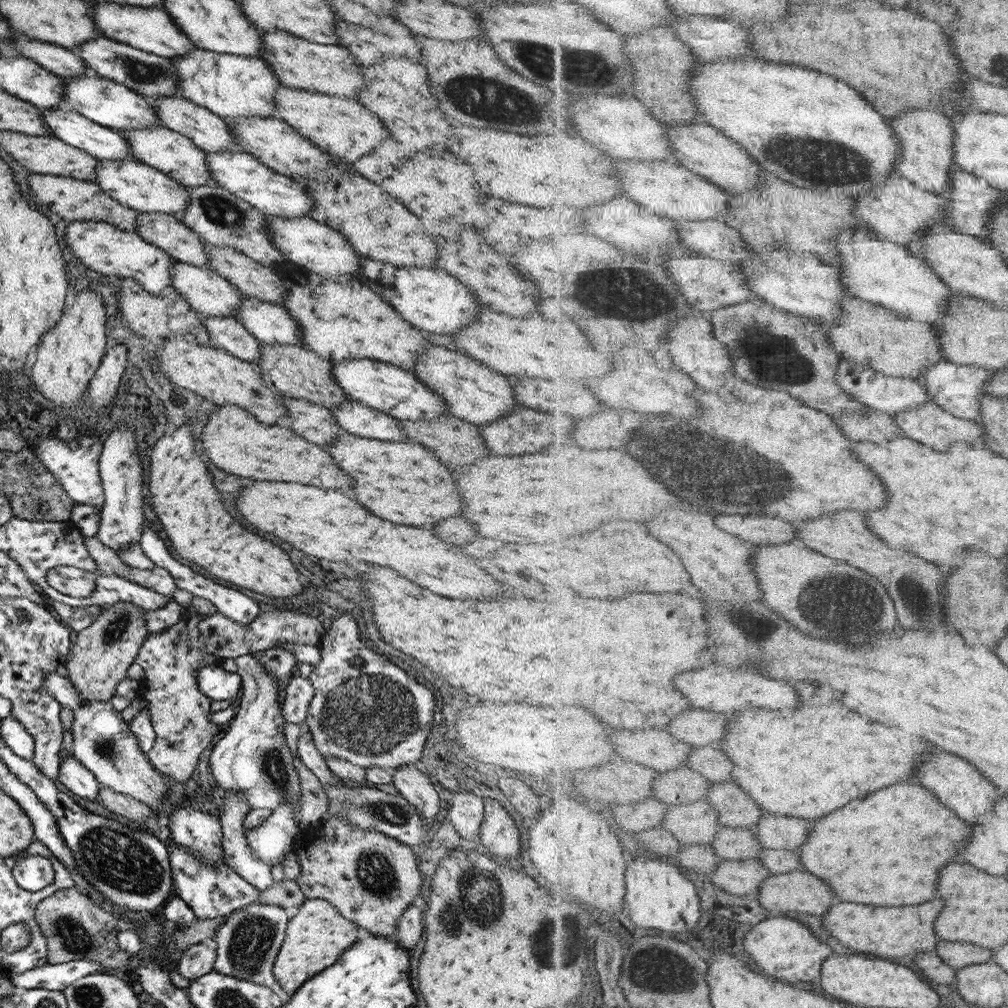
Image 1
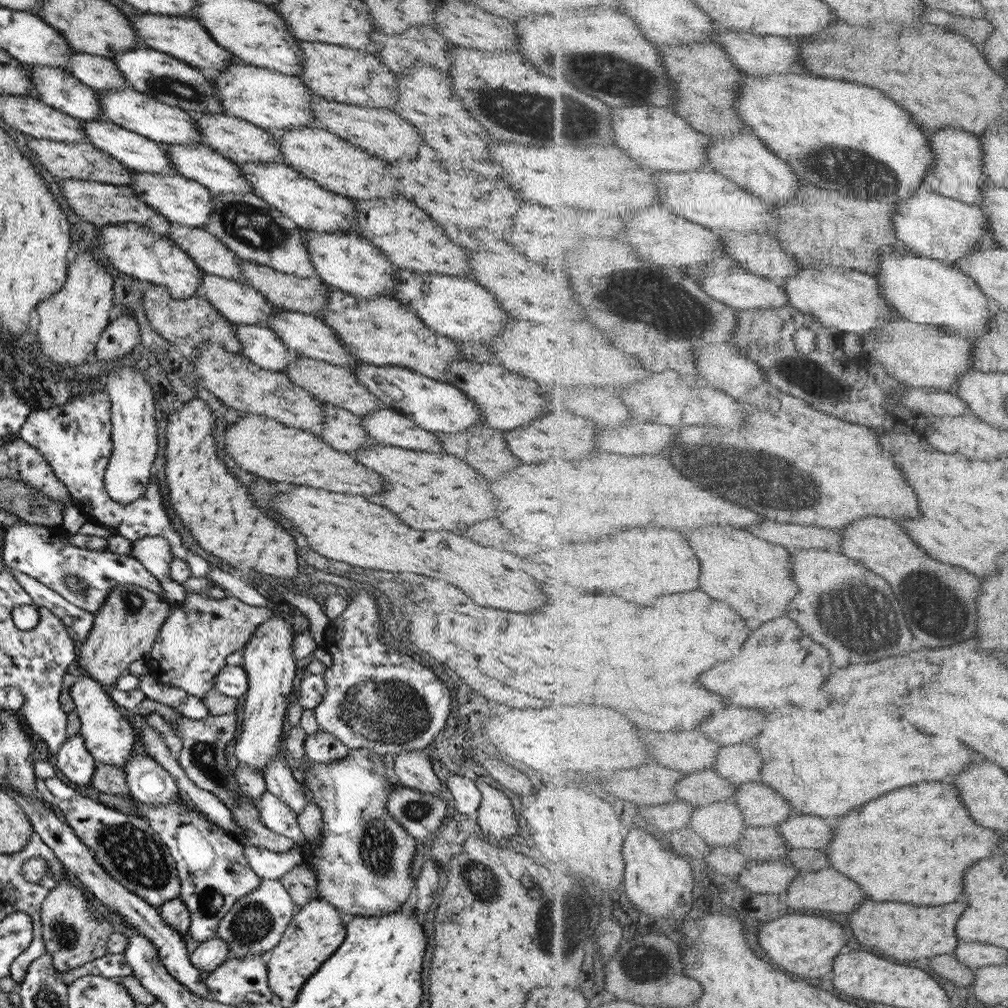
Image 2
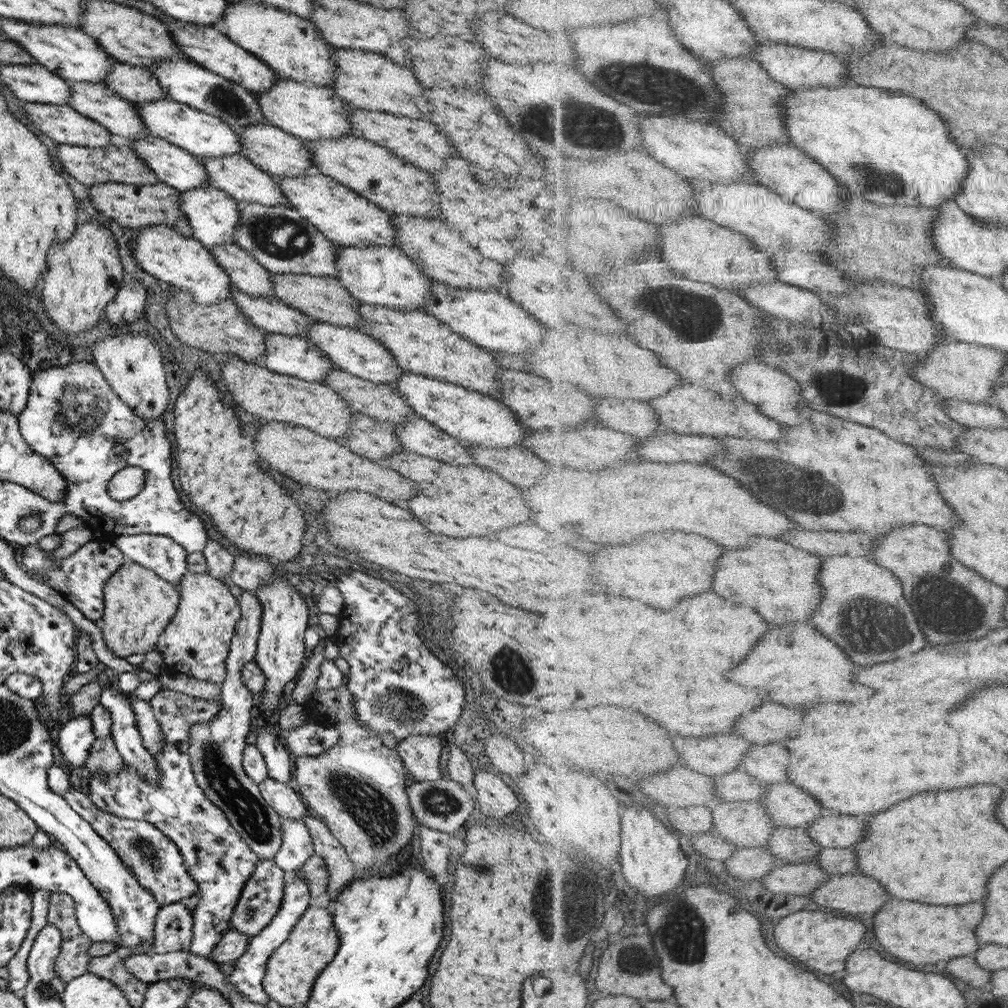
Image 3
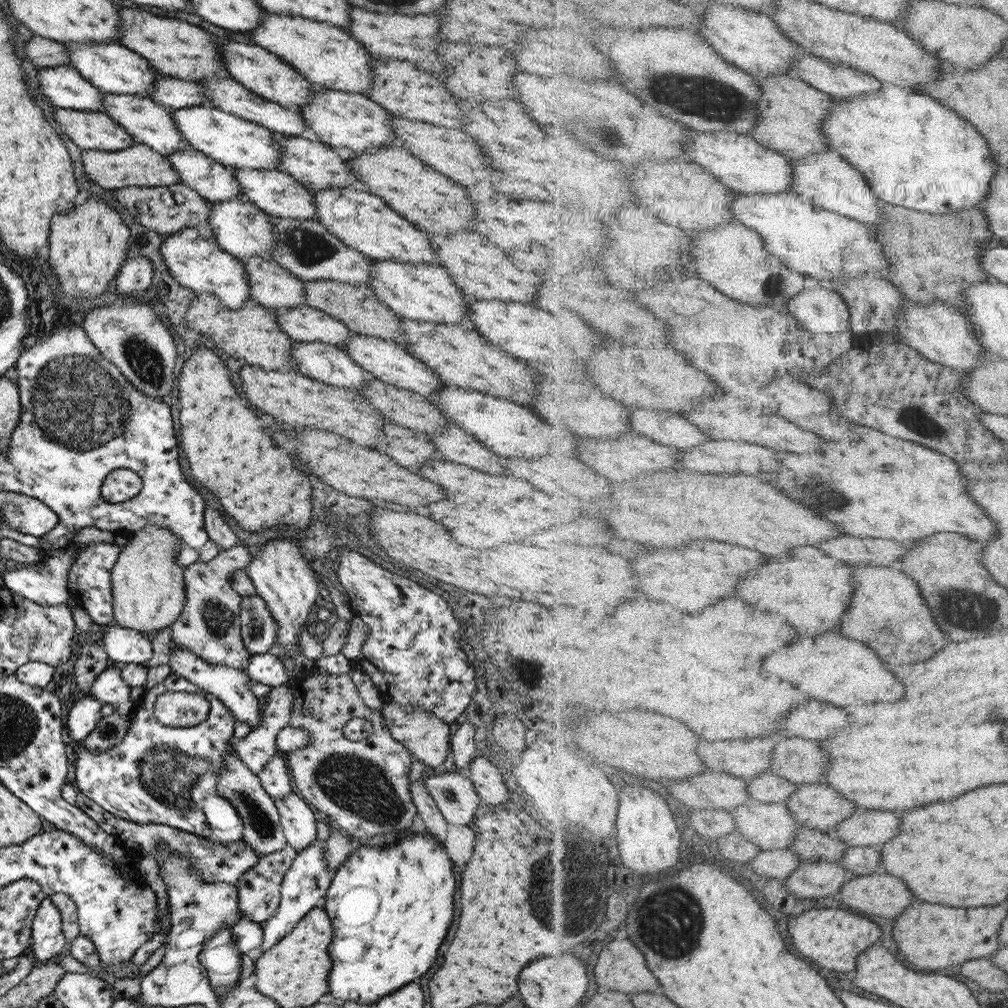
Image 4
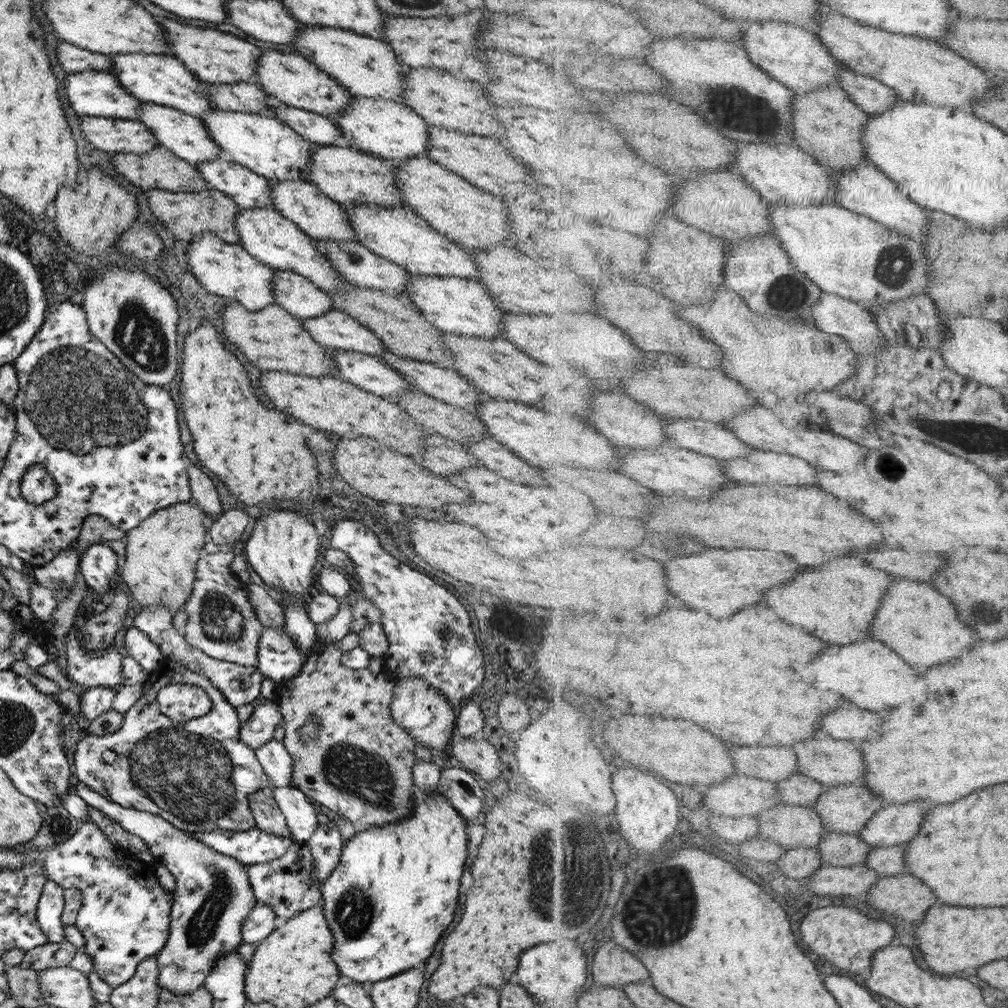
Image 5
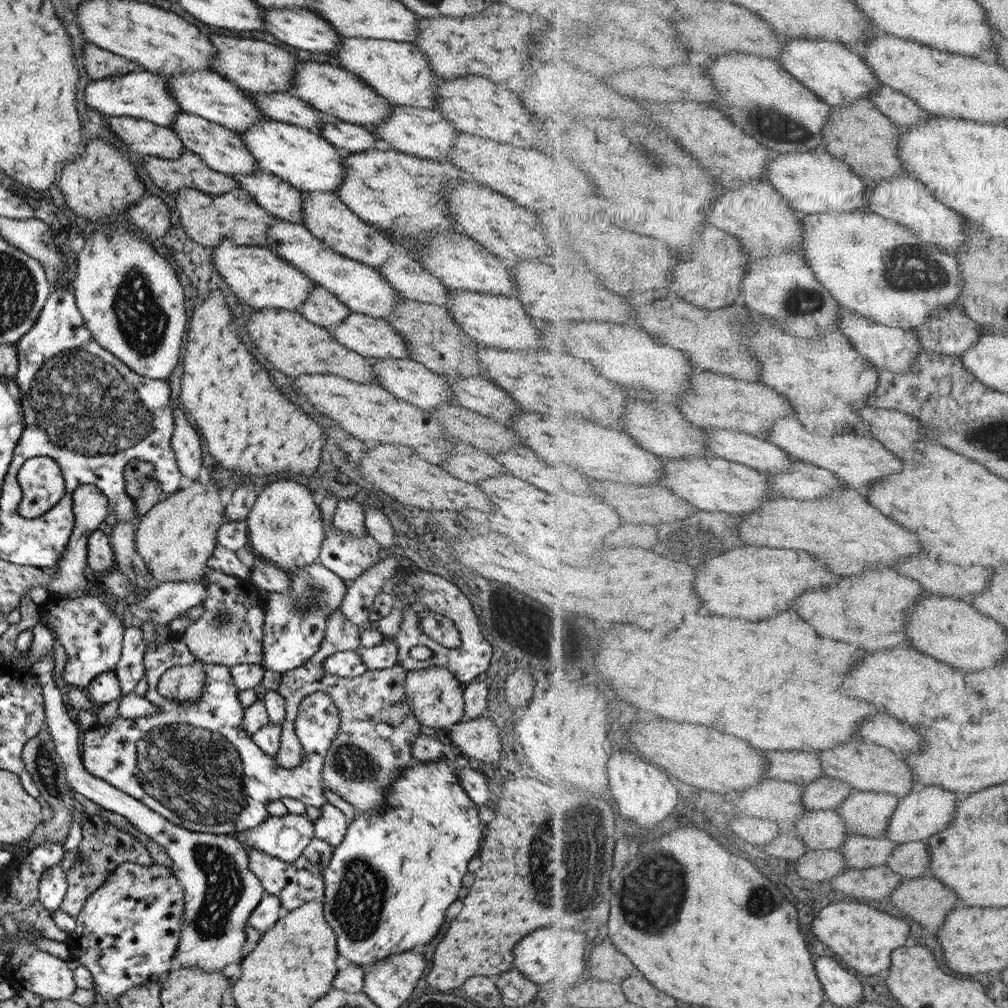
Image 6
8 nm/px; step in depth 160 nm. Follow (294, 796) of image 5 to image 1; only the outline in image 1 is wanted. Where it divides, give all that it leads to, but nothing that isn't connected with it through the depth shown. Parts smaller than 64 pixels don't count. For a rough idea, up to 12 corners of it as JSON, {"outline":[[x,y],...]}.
{"outline":[[241,791],[222,797],[222,860],[257,890],[271,886],[270,866],[247,844],[250,810]]}

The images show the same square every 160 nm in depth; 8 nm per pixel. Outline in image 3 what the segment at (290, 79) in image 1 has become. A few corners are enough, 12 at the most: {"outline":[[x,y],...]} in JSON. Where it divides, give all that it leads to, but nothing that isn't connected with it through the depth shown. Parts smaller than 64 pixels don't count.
{"outline":[[332,48],[351,108],[427,119],[423,86],[379,53]]}

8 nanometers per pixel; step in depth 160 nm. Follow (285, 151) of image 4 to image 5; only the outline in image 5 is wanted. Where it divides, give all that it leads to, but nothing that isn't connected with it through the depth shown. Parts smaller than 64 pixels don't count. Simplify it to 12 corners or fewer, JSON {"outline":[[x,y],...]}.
{"outline":[[312,148],[308,182],[340,204],[403,206],[394,159]]}

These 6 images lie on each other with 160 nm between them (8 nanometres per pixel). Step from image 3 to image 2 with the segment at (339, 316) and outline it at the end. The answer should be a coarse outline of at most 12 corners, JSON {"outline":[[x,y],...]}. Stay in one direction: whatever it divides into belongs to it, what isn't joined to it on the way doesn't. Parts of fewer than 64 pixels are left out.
{"outline":[[240,259],[240,280],[275,308],[314,317],[326,305],[319,277],[295,278]]}

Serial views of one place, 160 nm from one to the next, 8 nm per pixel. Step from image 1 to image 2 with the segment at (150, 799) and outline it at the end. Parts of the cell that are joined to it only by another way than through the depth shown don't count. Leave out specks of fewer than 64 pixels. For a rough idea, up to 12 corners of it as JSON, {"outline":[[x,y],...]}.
{"outline":[[75,672],[70,695],[95,764],[124,770],[137,735],[107,690]]}

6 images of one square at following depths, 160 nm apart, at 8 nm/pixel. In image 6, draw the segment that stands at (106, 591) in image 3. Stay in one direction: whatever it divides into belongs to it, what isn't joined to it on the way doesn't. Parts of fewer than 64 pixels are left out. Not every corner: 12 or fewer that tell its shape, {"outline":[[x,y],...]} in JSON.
{"outline":[[213,477],[138,519],[161,583],[202,581],[223,518]]}

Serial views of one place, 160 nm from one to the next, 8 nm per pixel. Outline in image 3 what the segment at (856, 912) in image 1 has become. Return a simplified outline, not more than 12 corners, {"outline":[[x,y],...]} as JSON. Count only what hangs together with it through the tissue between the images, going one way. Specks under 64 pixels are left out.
{"outline":[[891,900],[875,932],[901,961],[975,956],[985,902]]}

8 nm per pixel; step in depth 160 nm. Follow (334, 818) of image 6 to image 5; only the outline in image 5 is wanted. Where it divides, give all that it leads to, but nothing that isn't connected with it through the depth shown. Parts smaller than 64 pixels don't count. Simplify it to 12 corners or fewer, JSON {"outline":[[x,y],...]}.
{"outline":[[333,818],[304,842],[312,854],[312,887],[337,864],[344,840]]}

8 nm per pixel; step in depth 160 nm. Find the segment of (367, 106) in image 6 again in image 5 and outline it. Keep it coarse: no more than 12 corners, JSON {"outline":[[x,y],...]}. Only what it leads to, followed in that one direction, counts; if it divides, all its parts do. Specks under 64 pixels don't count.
{"outline":[[262,50],[252,82],[275,102],[335,116],[348,90],[297,52]]}

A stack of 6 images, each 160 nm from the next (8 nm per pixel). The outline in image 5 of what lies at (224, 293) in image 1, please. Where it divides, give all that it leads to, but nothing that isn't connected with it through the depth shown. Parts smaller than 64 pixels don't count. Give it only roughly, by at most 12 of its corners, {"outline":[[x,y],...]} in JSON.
{"outline":[[342,310],[301,319],[326,350],[384,353],[383,343]]}

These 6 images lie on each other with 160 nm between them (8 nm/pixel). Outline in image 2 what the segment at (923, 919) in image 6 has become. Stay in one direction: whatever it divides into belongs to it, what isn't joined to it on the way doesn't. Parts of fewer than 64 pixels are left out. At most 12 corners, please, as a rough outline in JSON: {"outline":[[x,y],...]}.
{"outline":[[832,866],[804,872],[781,896],[789,908],[855,912],[867,894]]}

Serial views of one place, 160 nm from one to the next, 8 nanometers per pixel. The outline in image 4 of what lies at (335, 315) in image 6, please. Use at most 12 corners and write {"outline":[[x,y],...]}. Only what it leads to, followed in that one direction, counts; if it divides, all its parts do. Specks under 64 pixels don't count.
{"outline":[[240,261],[249,299],[271,310],[306,304],[304,282],[275,261]]}

